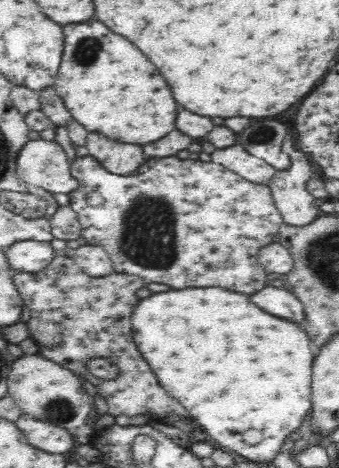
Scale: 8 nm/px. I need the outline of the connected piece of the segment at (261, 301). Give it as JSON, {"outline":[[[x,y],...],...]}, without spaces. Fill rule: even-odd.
{"outline":[[[267,283],[261,290],[250,295],[252,303],[262,307],[264,311],[280,317],[288,317],[294,321],[302,319],[302,304],[299,299],[284,286],[276,287]]]}

